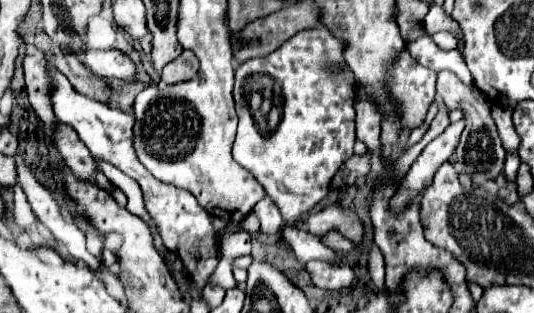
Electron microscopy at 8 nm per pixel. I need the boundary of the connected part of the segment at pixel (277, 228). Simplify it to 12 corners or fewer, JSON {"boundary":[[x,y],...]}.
{"boundary":[[269,196],[253,212],[261,220],[261,232],[281,232],[283,218]]}

